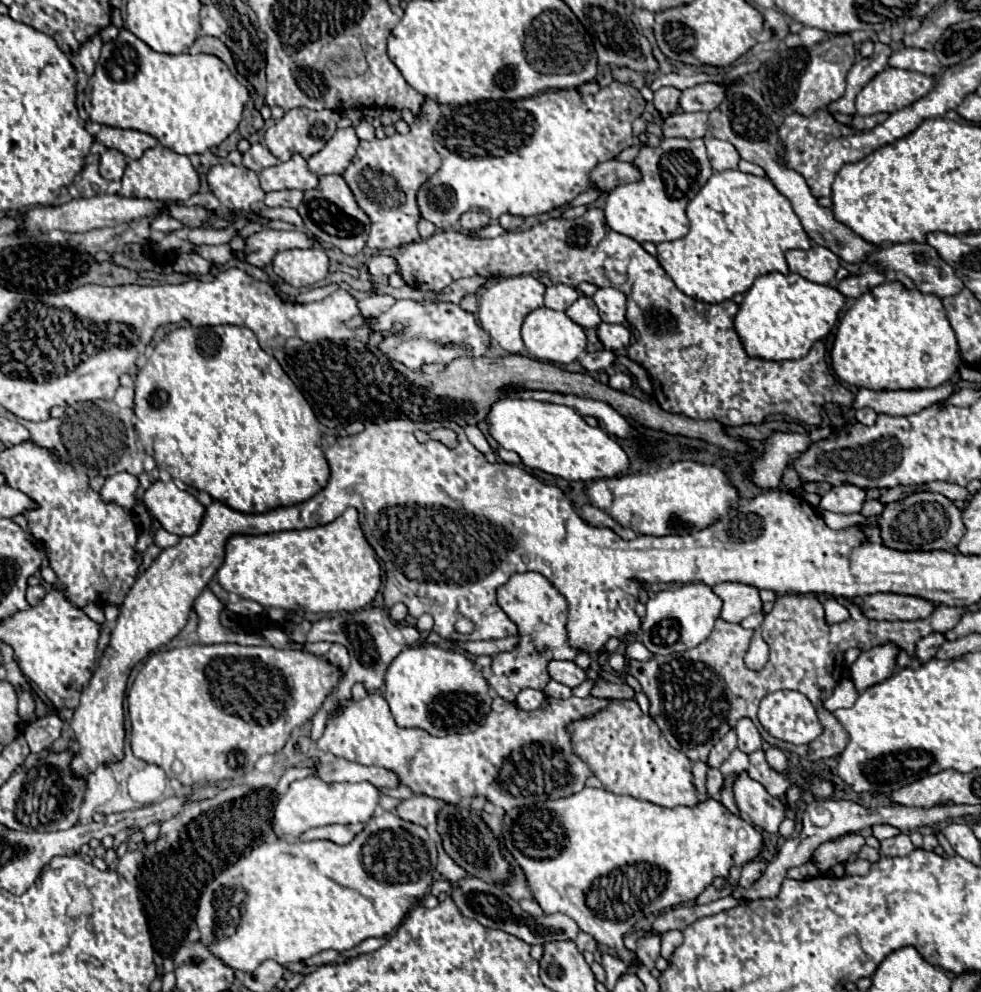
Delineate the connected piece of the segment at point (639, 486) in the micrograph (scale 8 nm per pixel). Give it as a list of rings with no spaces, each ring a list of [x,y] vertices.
[[[675,462],[653,474],[629,474],[621,478],[597,480],[587,486],[591,504],[603,508],[621,526],[639,530],[641,534],[667,536],[699,532],[721,520],[739,500],[739,490],[719,466],[701,462]]]

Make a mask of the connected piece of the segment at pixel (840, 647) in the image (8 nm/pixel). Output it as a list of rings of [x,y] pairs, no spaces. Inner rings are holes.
[[[785,594],[775,600],[775,606],[761,624],[761,636],[769,646],[769,662],[761,670],[749,670],[743,662],[749,650],[749,630],[741,624],[727,624],[717,618],[709,638],[693,650],[677,652],[671,656],[655,656],[649,662],[629,660],[627,670],[635,676],[647,694],[651,708],[649,714],[661,728],[667,742],[685,752],[689,760],[707,760],[709,748],[715,744],[715,736],[721,738],[725,732],[725,722],[729,728],[735,728],[739,718],[753,718],[761,738],[769,746],[793,752],[807,760],[823,760],[829,756],[839,756],[849,744],[847,730],[835,722],[833,714],[821,710],[825,698],[833,694],[833,686],[841,678],[843,654],[849,648],[871,650],[885,642],[893,642],[897,648],[903,648],[913,660],[915,642],[931,632],[947,632],[963,614],[959,608],[937,606],[927,620],[913,622],[889,622],[889,620],[871,620],[863,614],[861,606],[855,602],[845,604],[849,610],[849,620],[839,624],[827,624],[823,604],[815,594]],[[775,690],[797,690],[803,692],[819,712],[823,734],[819,740],[807,746],[791,746],[783,740],[775,740],[761,726],[757,713],[763,696]]]

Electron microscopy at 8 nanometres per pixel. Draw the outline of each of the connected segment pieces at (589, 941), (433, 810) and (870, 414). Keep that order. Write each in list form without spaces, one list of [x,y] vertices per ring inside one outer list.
[[[582,931],[578,934],[575,943],[582,953],[585,952],[585,950],[593,953],[598,947],[598,943],[595,939]]]
[[[415,794],[409,800],[403,800],[397,806],[395,812],[407,822],[413,822],[413,824],[419,824],[419,826],[427,828],[427,824],[437,820],[439,810],[441,810],[439,800],[435,800],[431,796],[425,796],[425,794]]]
[[[861,408],[861,410],[855,410],[855,418],[857,418],[857,422],[861,422],[865,426],[871,426],[877,420],[877,412],[871,410],[871,408]]]

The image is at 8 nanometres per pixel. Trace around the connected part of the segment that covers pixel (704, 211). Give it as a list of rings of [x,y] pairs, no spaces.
[[[739,170],[713,172],[707,184],[687,204],[687,218],[691,222],[689,234],[673,242],[657,244],[657,260],[665,268],[665,272],[673,278],[673,282],[681,292],[707,304],[731,300],[735,294],[747,292],[755,282],[755,278],[763,274],[769,272],[789,274],[785,252],[791,248],[803,250],[811,248],[811,240],[803,230],[801,220],[793,212],[789,200],[773,186],[773,182],[769,178],[743,174]]]

